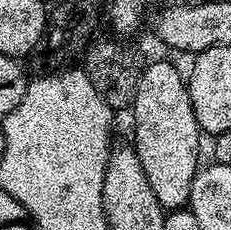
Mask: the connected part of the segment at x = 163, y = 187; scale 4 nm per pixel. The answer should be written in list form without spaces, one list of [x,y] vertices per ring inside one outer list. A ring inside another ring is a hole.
[[[149,60],[140,76],[138,91],[130,106],[131,113],[132,137],[136,140],[134,148],[138,163],[142,163],[142,171],[146,171],[150,191],[158,195],[158,203],[165,210],[185,208],[190,199],[190,187],[196,178],[196,170],[202,165],[202,134],[190,103],[185,74],[179,73],[168,61]]]

